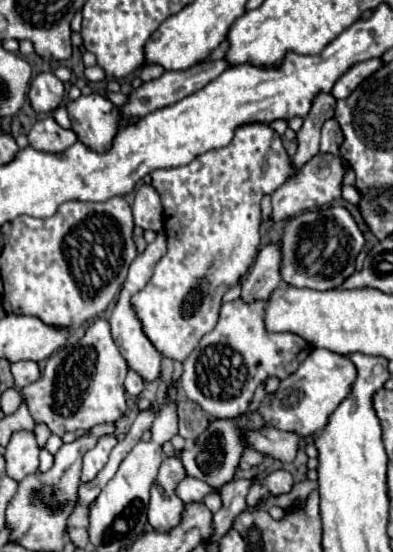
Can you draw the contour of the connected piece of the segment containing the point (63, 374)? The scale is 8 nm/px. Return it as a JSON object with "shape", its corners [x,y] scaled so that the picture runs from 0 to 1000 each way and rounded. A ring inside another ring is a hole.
{"shape":[[[247,574],[221,592],[216,607],[196,618],[196,625],[160,629],[160,632],[150,632],[145,639],[135,639],[120,650],[120,661],[115,661],[115,668],[104,676],[104,687],[79,694],[74,701],[59,701],[53,716],[69,726],[84,759],[115,766],[130,777],[130,784],[155,792],[170,781],[232,777],[232,774],[242,774],[252,766],[303,763],[313,755],[313,748],[318,748],[318,737],[323,737],[318,734],[318,701],[313,701],[323,672],[328,672],[328,665],[323,665],[318,650],[308,647],[308,639],[298,636],[298,625],[288,621],[277,585],[267,578],[257,578],[257,574]]]}

